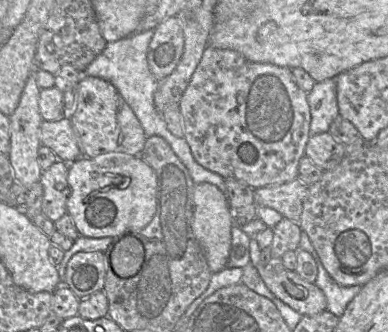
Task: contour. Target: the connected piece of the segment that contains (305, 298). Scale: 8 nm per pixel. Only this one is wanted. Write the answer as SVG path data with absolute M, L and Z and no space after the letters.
M251 238L250 263L255 266L270 292L301 315L313 316L326 310L327 300L315 283L302 279L294 270L275 274L261 264L261 248Z

